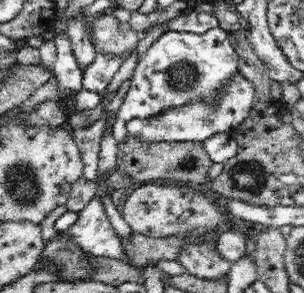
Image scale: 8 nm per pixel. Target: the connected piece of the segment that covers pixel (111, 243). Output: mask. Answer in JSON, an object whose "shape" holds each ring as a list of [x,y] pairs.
{"shape":[[[96,193],[93,200],[80,212],[70,228],[62,231],[64,237],[74,237],[82,249],[98,258],[106,257],[120,259],[126,263],[125,252],[120,236],[114,230],[105,211],[106,207]]]}

